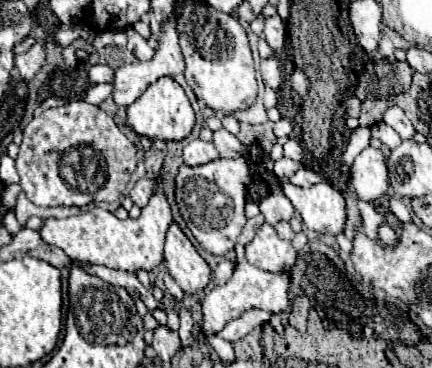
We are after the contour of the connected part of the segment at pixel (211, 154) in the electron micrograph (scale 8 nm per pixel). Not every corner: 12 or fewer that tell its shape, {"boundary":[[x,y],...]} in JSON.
{"boundary":[[192,140],[182,158],[188,166],[216,160],[212,142]]}

